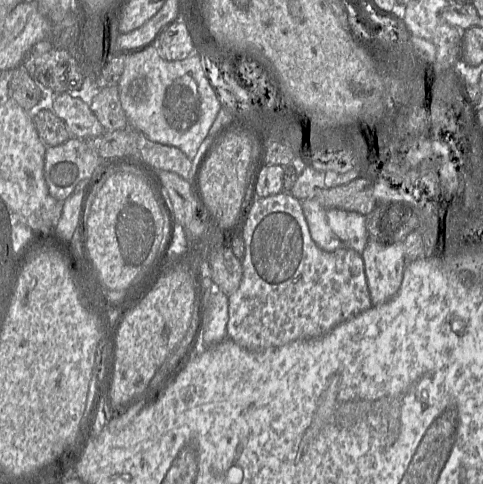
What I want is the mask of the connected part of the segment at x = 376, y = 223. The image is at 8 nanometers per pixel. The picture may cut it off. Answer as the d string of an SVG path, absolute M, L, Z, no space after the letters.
M405 203L378 204L366 217L366 229L369 239L383 244L403 242L407 235L420 225L419 216L414 209Z

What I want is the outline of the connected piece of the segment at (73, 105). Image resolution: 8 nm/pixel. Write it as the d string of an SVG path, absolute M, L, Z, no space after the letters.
M55 95L52 109L64 121L72 137L95 138L105 132L90 106L77 96Z

